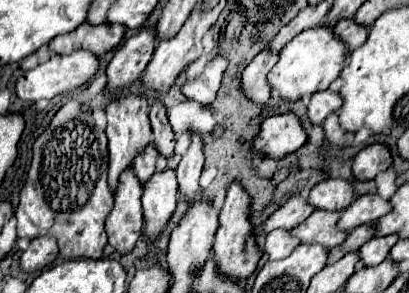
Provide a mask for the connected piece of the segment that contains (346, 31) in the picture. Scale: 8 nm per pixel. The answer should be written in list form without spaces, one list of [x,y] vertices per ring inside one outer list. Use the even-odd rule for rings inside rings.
[[[340,20],[340,22],[336,22],[332,32],[334,32],[336,38],[340,38],[346,44],[348,52],[354,52],[356,48],[360,48],[366,42],[366,38],[368,38],[366,28],[358,26],[354,20]]]

